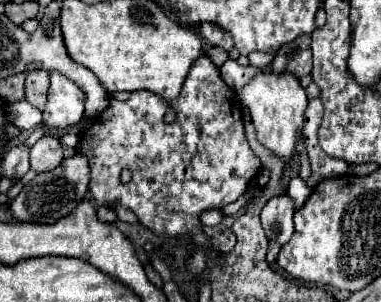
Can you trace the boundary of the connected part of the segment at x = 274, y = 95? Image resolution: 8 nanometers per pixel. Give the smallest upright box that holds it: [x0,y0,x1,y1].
[239,71,308,165]

